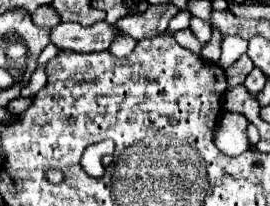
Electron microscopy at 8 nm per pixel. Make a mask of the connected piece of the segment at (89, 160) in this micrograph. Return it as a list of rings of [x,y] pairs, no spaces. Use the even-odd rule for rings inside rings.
[[[106,140],[106,142],[100,142],[100,144],[94,144],[94,146],[88,146],[86,148],[86,154],[82,156],[82,166],[86,168],[86,172],[94,178],[100,178],[102,176],[102,170],[104,170],[104,164],[102,164],[102,156],[108,156],[114,152],[114,142]]]

